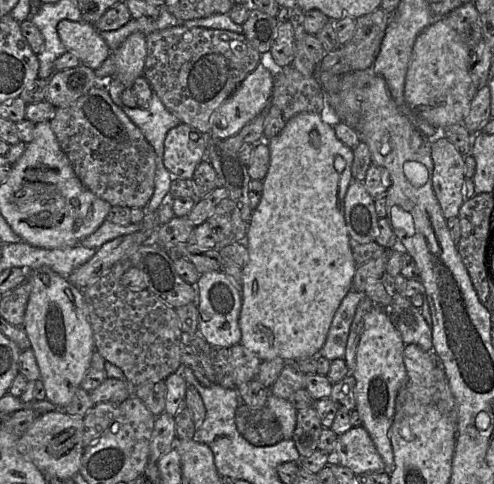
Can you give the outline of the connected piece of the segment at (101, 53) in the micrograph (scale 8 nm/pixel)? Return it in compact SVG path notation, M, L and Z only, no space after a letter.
M61 20L57 32L66 51L75 54L93 70L109 57L111 50L94 24L84 21Z

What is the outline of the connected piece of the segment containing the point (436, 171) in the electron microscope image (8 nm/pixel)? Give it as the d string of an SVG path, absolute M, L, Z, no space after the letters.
M440 132L431 144L432 187L445 219L458 217L463 204L464 156Z

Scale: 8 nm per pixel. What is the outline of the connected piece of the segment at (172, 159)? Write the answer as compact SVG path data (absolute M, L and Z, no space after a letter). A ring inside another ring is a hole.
M182 122L167 132L163 163L173 178L192 179L196 167L205 159L210 136ZM191 132L199 135L197 140L190 139Z

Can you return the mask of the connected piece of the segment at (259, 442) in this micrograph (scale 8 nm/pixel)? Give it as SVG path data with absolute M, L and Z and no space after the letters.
M238 406L235 411L235 424L240 435L254 446L271 446L284 439L276 416L267 406Z

